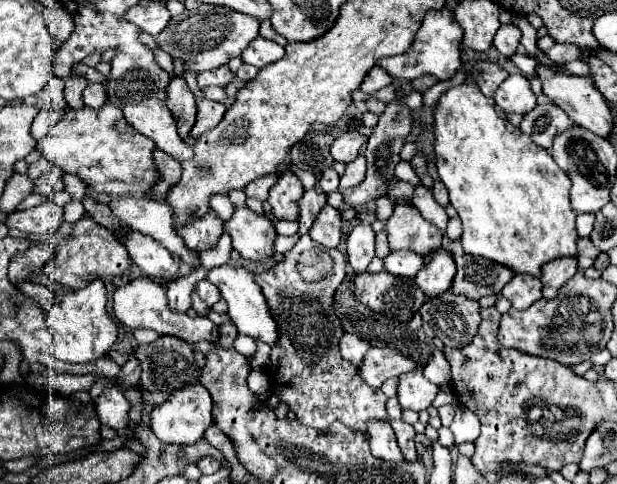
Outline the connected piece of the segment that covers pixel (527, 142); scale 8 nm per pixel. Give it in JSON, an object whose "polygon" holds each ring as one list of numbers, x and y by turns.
{"polygon":[[473,84,449,88,441,94,433,108,433,132,437,174,449,190,449,202,461,218,461,244,465,254,489,258,509,266,517,274,533,274,535,278,541,276,543,264,561,256,577,254,577,214,569,202,569,176,553,162,545,148,537,146,527,134,519,130,519,126,509,124,507,114,497,108,493,98,483,96]]}

